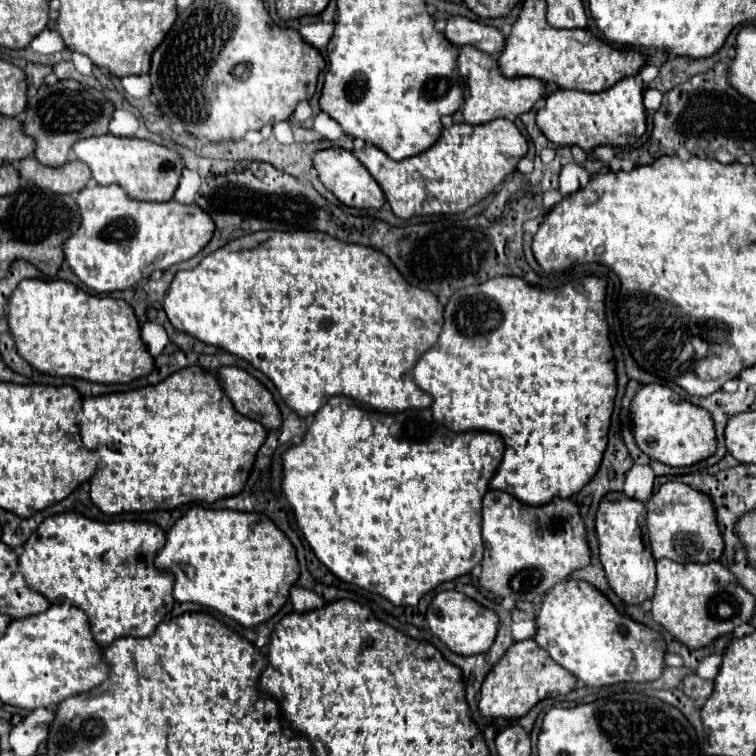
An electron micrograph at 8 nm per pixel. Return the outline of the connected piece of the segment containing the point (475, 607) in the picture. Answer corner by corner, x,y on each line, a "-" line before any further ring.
445,590
435,596
427,612
427,622
433,634
437,634
453,652
463,654
463,656
471,656
471,654
489,650
499,630
499,616
493,610
477,604
475,600
455,590

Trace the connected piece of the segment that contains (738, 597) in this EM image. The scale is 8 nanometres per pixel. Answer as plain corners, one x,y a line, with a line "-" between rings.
661,558
657,562
657,588
651,602
655,622
691,650
703,648
715,638
733,632
739,624
749,622
755,610
755,596
749,594
721,562
677,564

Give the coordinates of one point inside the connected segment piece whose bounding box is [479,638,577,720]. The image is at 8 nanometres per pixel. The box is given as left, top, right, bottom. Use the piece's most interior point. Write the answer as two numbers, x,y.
526,674

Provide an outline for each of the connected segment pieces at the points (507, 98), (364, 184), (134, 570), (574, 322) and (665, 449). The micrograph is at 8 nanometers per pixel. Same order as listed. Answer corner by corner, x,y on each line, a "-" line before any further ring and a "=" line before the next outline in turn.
463,46
459,50
459,70
461,74
467,74
467,84
469,84
469,96
463,104
463,116
469,124
483,124
495,118
503,118
507,114
521,116
535,108
535,104
543,98
545,94
545,84
539,78
533,76
521,76
521,78
503,78
499,70
499,62
473,48
473,46
=
333,146
327,150
319,150
313,154
313,166
319,174
319,180
327,190
331,190
343,204
353,206
353,208
381,208
385,204
383,190
379,190
379,184
367,174
365,166
347,150
=
79,512
49,516
25,542
19,568
27,584
41,592
51,604
67,600
87,612
95,642
103,648
123,636
149,636
163,622
173,606
173,576
155,568
155,556
165,546
165,530
155,522
95,522
=
497,276
487,282
457,290
445,306
445,324
443,324
443,332
441,332
437,344
433,348
429,348
413,368
413,378
415,378
417,386
421,386
421,390
425,390
427,394
433,396
431,410
433,410
437,422
445,424
453,432
487,430
487,432
497,432
503,436
507,448
505,448
503,462
491,480
491,488
505,490
525,504
541,506
541,504
551,502
555,496
571,498
595,476
595,472
601,466
601,458
603,458
603,452
605,452
607,440
609,440
607,434
609,434
613,402
615,402
615,394
617,394
615,356
613,356
613,348
609,342
609,324
605,318
605,294
607,294
605,288
607,288
607,282
603,278
595,278
595,276
585,276
585,278
573,280
565,286
561,286
561,290
557,290
557,288
541,290
517,276
=
645,384
633,398
631,404
633,434
639,448
649,456
669,466
691,466
707,460
717,450
715,424
711,414
683,400
675,390
661,384

